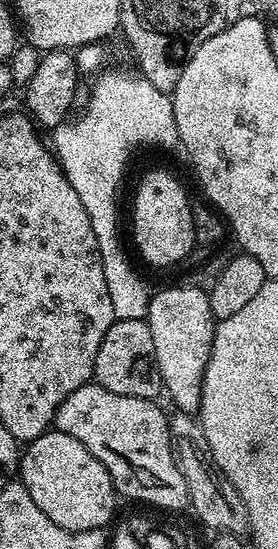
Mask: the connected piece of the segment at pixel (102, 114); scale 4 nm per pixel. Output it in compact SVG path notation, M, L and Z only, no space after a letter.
M119 69L100 72L94 78L87 110L79 118L68 119L54 126L53 152L63 169L63 174L73 183L89 223L93 223L93 235L97 235L97 247L101 251L105 287L109 287L109 299L113 299L116 318L146 318L149 288L131 266L123 250L123 237L119 234L119 188L127 173L135 149L142 145L160 145L167 149L179 145L177 119L173 115L173 103L168 94L162 93L138 72L122 73Z

